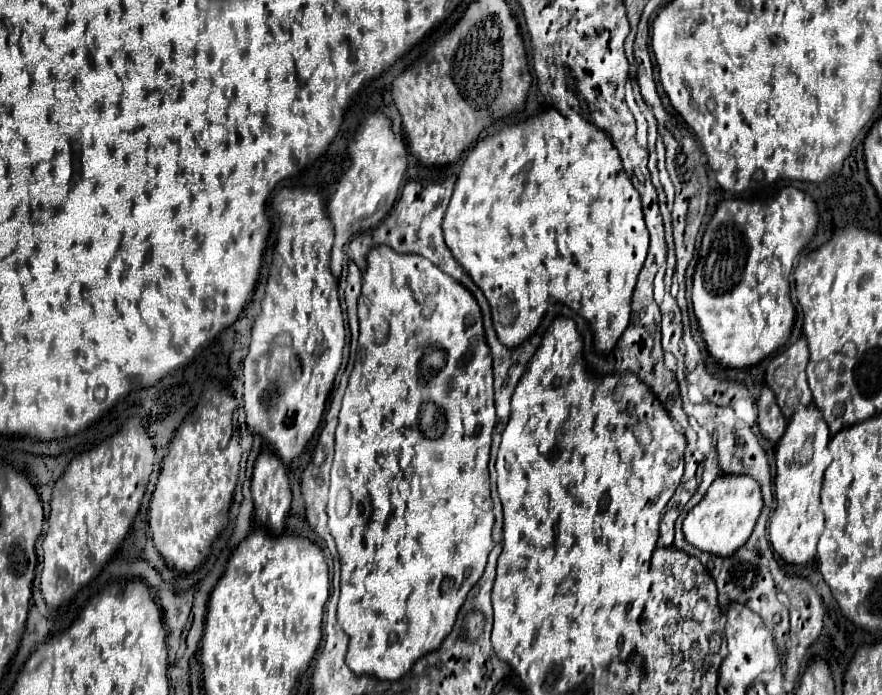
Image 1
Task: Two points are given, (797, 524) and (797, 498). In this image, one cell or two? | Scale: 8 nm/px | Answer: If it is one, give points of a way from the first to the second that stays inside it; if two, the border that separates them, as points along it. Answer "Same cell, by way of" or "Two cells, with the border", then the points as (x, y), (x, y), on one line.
Same cell, by way of (794, 512)

